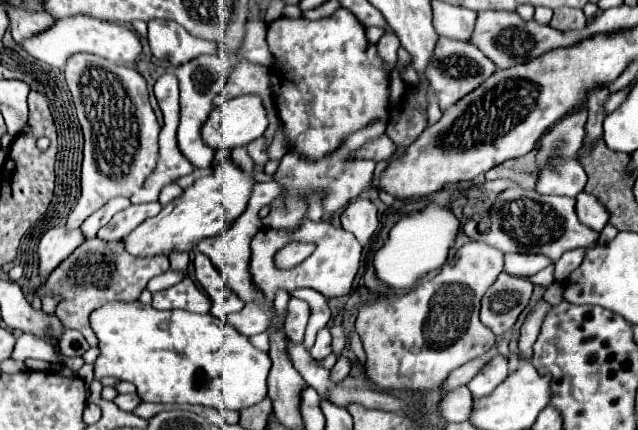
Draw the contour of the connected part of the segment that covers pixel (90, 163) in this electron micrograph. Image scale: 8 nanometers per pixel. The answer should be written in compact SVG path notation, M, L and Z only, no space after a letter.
M77 53L67 61L65 77L85 135L81 197L65 223L67 229L77 229L109 199L131 197L147 175L153 173L159 157L159 123L149 105L147 83L133 67L115 65L89 53Z

